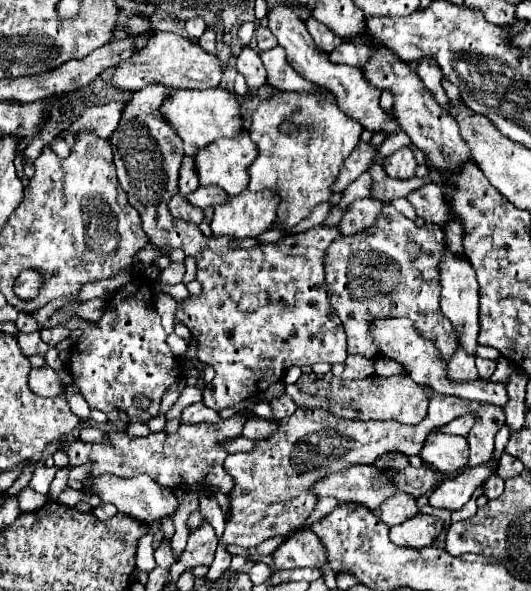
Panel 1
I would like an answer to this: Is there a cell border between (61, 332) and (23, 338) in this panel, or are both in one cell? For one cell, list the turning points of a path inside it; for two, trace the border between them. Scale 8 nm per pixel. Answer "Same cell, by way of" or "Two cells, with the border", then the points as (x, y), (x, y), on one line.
Two cells, with the border (39, 332), (42, 342), (45, 342), (47, 343), (47, 345), (50, 346)

